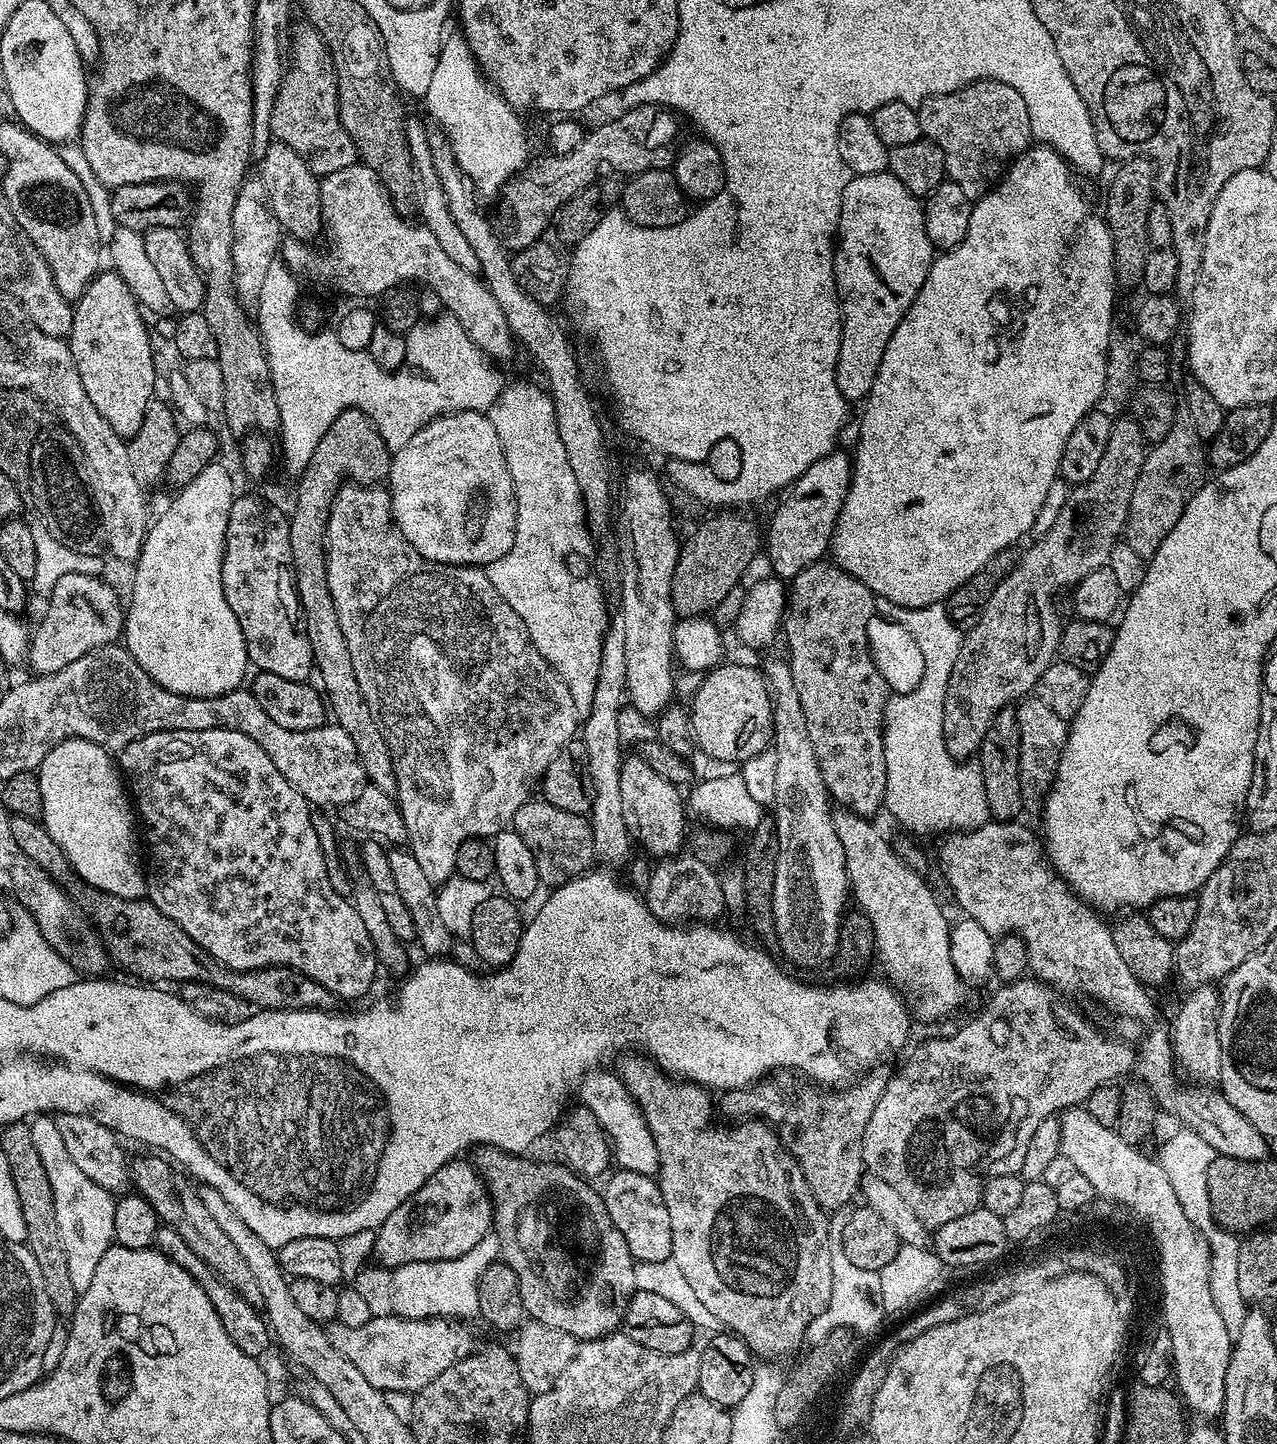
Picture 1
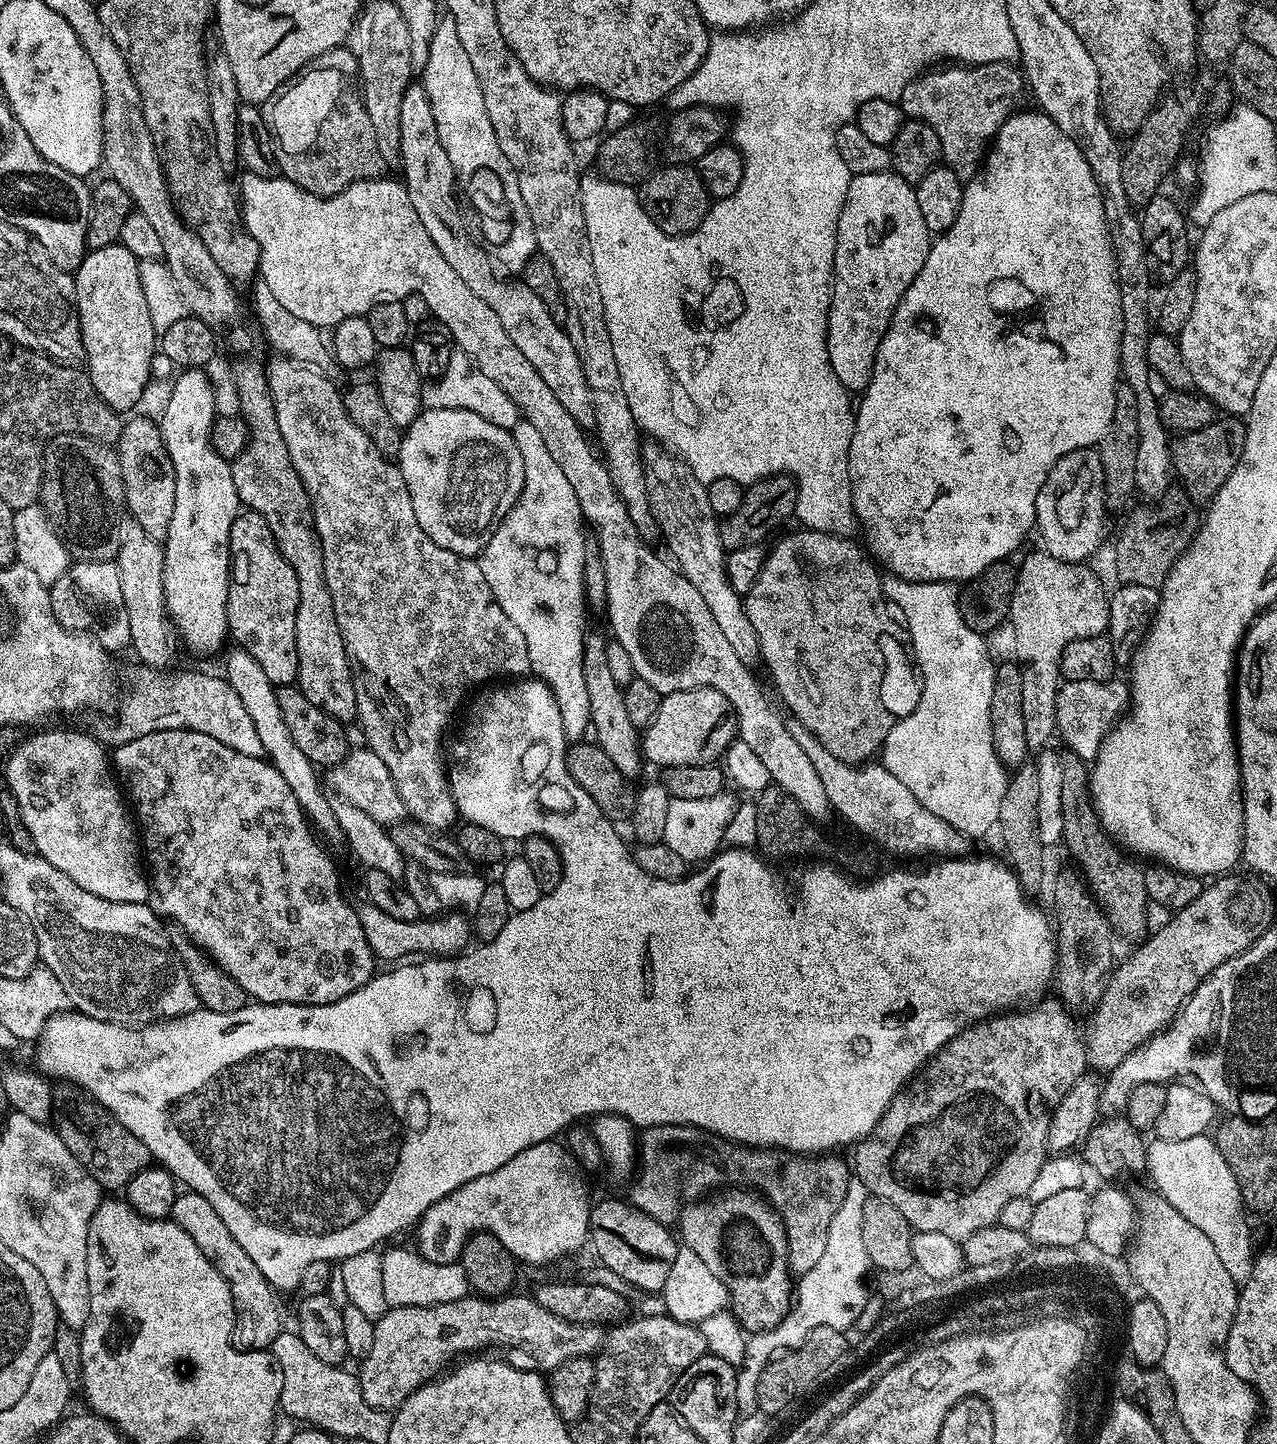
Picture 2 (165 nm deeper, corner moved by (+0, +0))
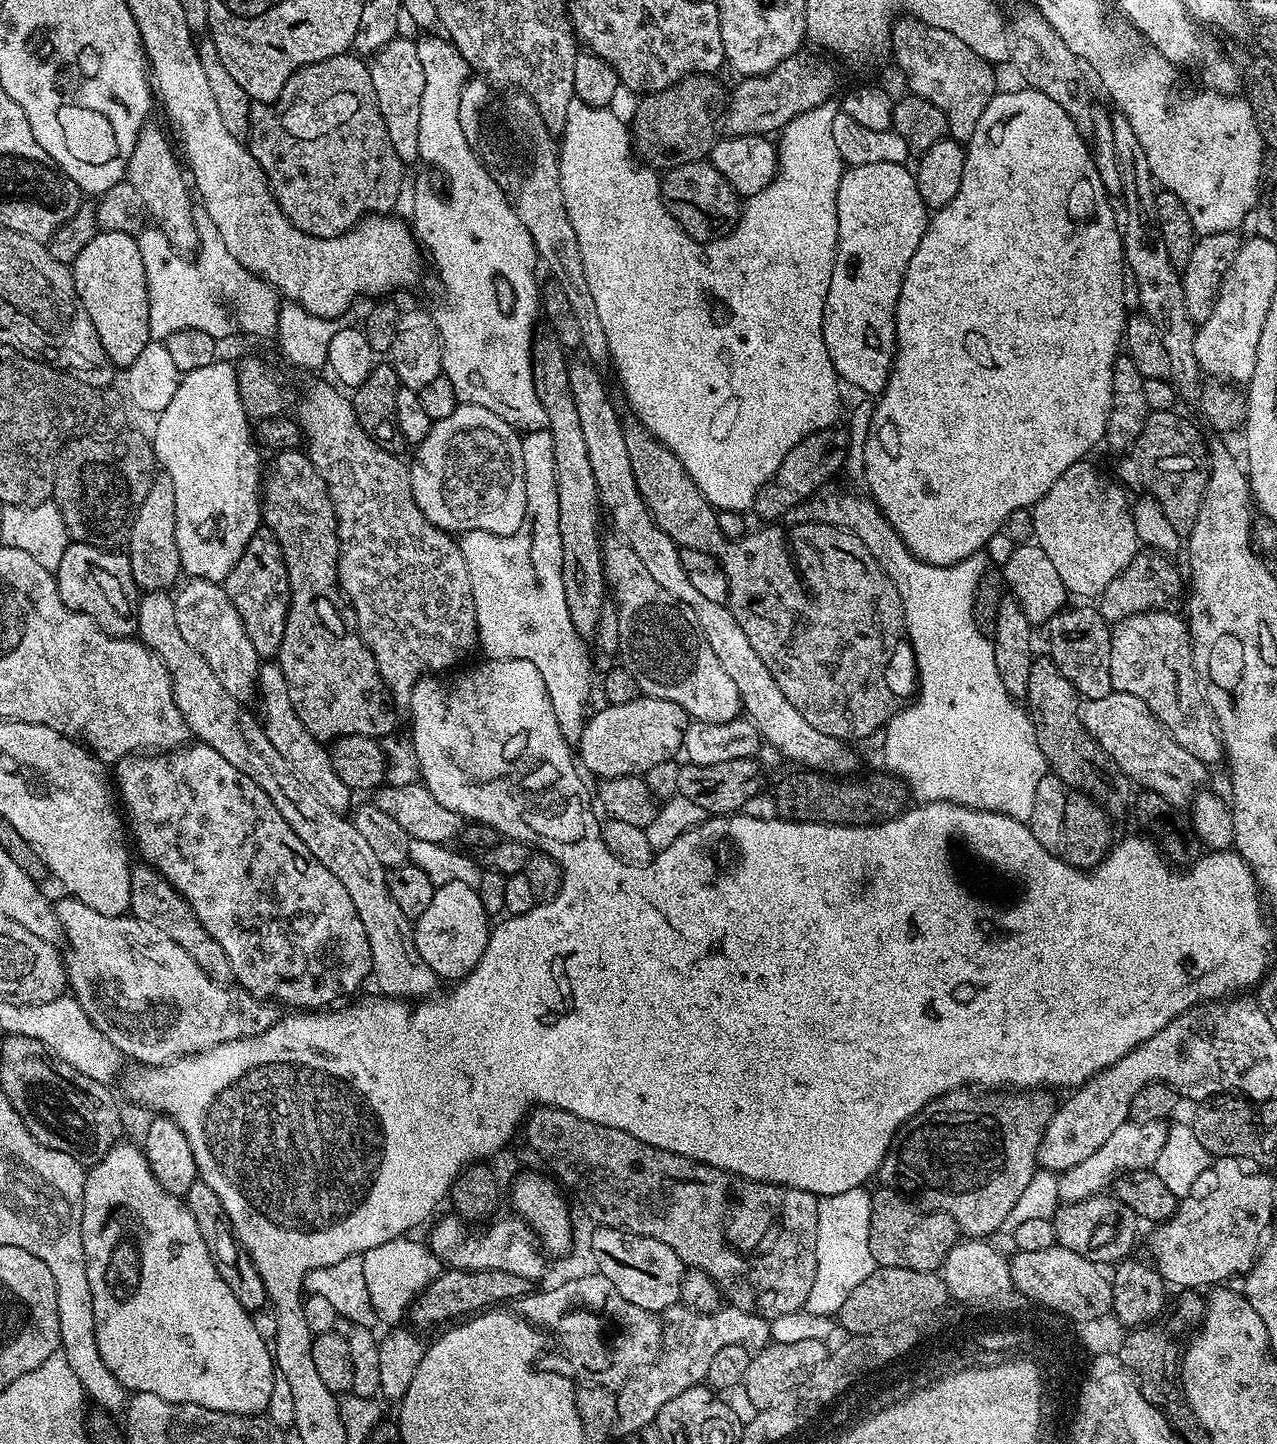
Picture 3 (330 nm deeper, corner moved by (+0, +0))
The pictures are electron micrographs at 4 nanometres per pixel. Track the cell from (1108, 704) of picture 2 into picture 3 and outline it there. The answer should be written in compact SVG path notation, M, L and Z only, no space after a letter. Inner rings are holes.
M1114 692L1106 698L1084 700L1080 706L1080 717L1086 730L1114 758L1114 762L1127 776L1133 785L1149 792L1162 794L1166 802L1176 808L1191 805L1197 792L1205 787L1209 769L1194 754L1182 750L1178 742L1160 725L1158 718L1134 694Z

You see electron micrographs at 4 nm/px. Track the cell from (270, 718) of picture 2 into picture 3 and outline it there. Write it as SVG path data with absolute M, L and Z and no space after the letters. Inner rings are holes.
M192 578L187 583L188 585L174 596L178 614L178 630L182 630L182 638L186 638L186 642L190 646L194 646L194 650L198 650L198 654L202 654L202 658L206 658L206 662L210 662L210 670L214 670L218 682L222 682L222 686L226 686L226 690L235 700L248 702L251 696L253 699L257 695L262 660L257 656L254 646L242 626L238 610L234 610L234 602L230 602L228 591L217 581Z

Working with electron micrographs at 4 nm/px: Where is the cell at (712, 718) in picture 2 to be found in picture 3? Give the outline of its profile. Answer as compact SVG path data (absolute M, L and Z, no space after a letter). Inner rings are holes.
M641 694L630 702L608 704L601 712L596 712L593 716L591 713L587 717L578 745L579 763L589 777L596 776L595 778L600 780L619 776L643 776L646 770L650 770L650 766L658 766L658 762L673 759L677 755L675 752L679 753L683 749L684 731L687 730L689 723L688 713L682 710L682 706L678 706L678 702L666 702L662 698Z

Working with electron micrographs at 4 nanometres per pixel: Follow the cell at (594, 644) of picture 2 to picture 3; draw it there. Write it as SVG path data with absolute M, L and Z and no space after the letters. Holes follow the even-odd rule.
M544 326L535 333L532 342L534 390L546 410L548 433L554 438L554 466L558 478L558 534L562 538L562 590L566 590L566 610L570 610L570 622L574 622L574 630L582 637L592 638L596 635L596 627L606 603L602 535L600 536L599 530L596 529L600 524L600 516L602 520L602 505L598 486L594 482L594 470L590 470L590 457L586 451L586 442L578 419L578 406L574 406L574 394L570 394L568 377L570 364L569 361L564 361L564 355L566 349L560 339L552 333L551 328Z

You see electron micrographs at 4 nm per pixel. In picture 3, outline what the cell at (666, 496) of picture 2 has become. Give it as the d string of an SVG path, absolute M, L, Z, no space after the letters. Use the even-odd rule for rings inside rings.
M469 79L458 102L462 134L466 134L466 142L470 142L473 152L507 197L519 221L526 226L539 259L546 262L552 270L551 277L565 291L577 319L578 330L582 333L580 348L586 352L585 359L598 370L607 369L611 365L610 346L590 294L577 238L566 214L555 137L528 96L514 94L512 98L502 99L498 95L486 80Z

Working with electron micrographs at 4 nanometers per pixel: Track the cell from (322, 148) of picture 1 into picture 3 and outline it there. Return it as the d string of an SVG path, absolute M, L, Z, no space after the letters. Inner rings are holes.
M356 54L335 56L317 64L307 64L305 68L301 68L291 76L277 100L273 100L270 104L257 103L252 109L252 126L248 129L246 144L253 158L258 162L258 166L263 170L264 177L271 184L274 198L286 214L286 218L290 218L292 225L306 235L317 236L323 240L350 231L365 216L391 213L398 202L398 190L402 190L402 182L406 179L405 161L398 158L390 142L390 134L386 134L386 122L382 122L382 114L378 110L368 64Z

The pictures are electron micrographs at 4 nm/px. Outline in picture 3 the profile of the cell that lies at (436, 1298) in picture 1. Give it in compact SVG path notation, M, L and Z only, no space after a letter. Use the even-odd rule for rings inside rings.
M402 1235L362 1253L362 1270L366 1274L366 1288L370 1290L370 1302L374 1302L374 1310L384 1326L399 1325L403 1321L400 1319L409 1315L412 1303L439 1280L442 1271L439 1258L427 1243L408 1239L412 1238Z

